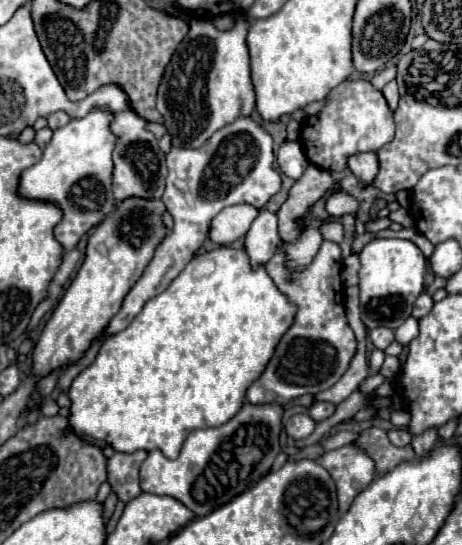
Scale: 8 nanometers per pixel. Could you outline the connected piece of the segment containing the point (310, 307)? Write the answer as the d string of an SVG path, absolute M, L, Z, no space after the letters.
M322 242L312 264L298 274L288 276L284 268L284 252L278 250L276 256L266 264L268 276L274 280L278 290L296 304L294 324L278 342L274 356L270 358L264 374L254 382L246 392L246 402L250 404L284 404L304 394L318 394L332 388L344 372L350 368L350 362L356 354L356 336L348 326L344 312L344 294L340 278L340 246L334 242Z

